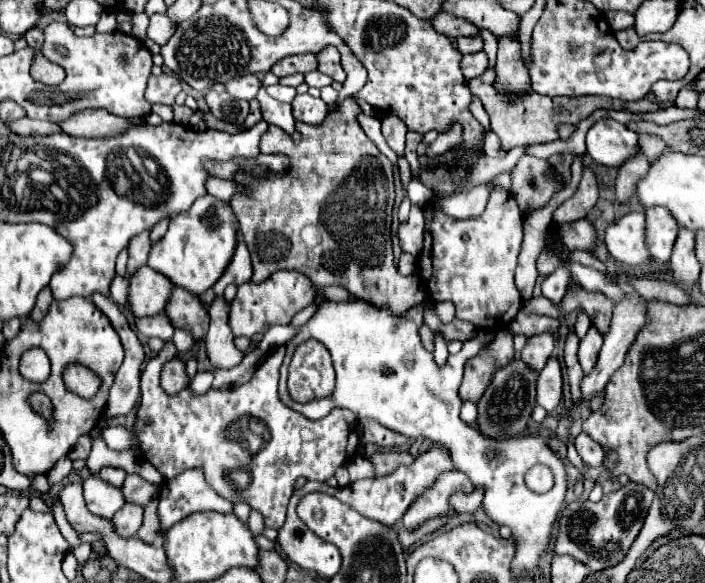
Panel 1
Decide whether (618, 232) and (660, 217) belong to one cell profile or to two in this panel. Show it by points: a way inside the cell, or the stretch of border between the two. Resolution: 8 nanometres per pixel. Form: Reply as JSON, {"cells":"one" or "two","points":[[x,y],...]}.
{"cells":"two","points":[[645,213],[645,223],[647,228],[646,242],[648,245],[648,250],[650,251],[653,260]]}

